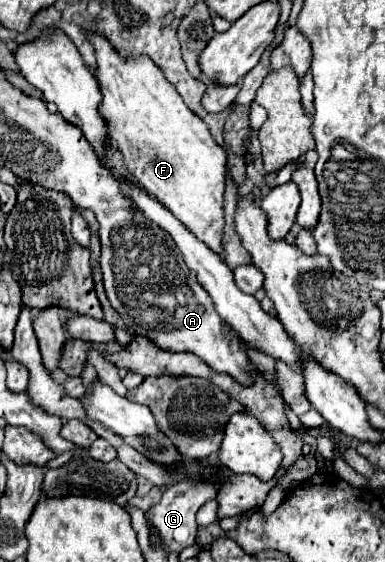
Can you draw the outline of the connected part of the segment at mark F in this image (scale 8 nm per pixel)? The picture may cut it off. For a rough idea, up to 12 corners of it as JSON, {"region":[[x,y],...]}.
{"region":[[99,33],[99,113],[127,169],[221,253],[227,153],[151,57]]}

